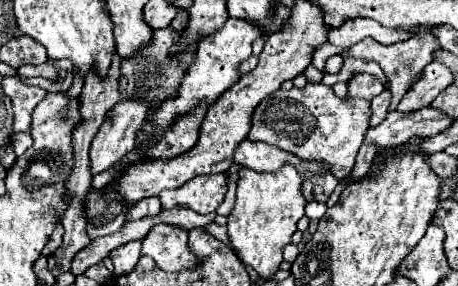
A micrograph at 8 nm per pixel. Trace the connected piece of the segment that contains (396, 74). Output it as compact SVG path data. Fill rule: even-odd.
M421 30L421 32L413 34L409 40L399 42L399 44L393 44L393 46L383 46L383 44L375 42L373 38L365 38L365 40L357 42L355 46L347 48L347 50L343 52L343 58L353 56L353 58L373 60L373 62L377 62L377 64L383 68L385 76L389 76L389 82L391 82L391 94L393 94L393 98L391 98L391 110L393 110L393 108L397 108L397 104L399 104L401 98L405 96L405 92L407 92L411 80L413 80L429 62L433 62L433 52L435 52L435 50L441 50L437 38L435 38L429 30Z

